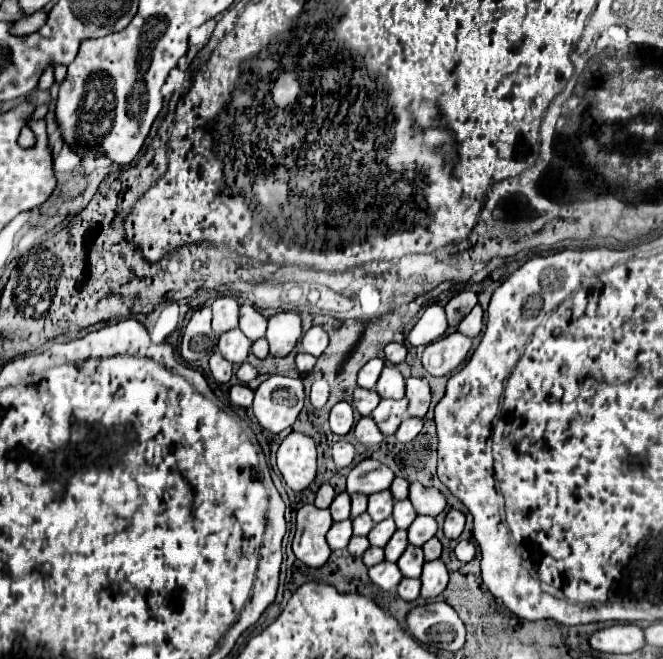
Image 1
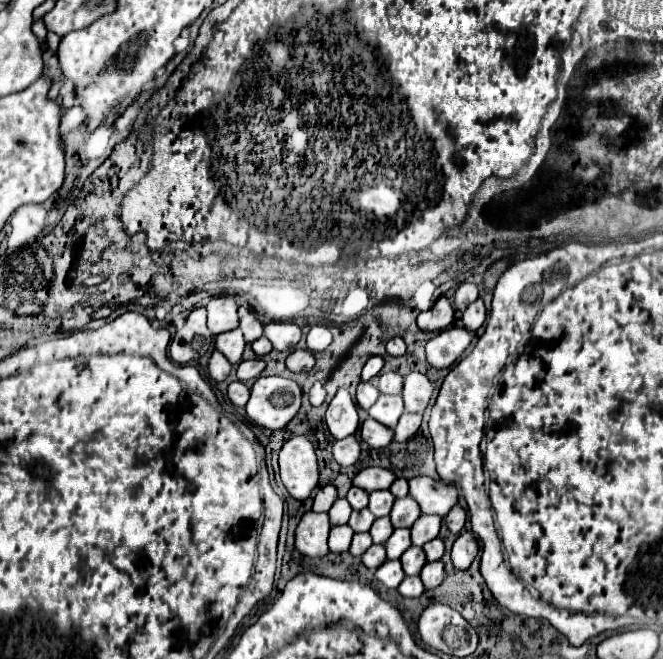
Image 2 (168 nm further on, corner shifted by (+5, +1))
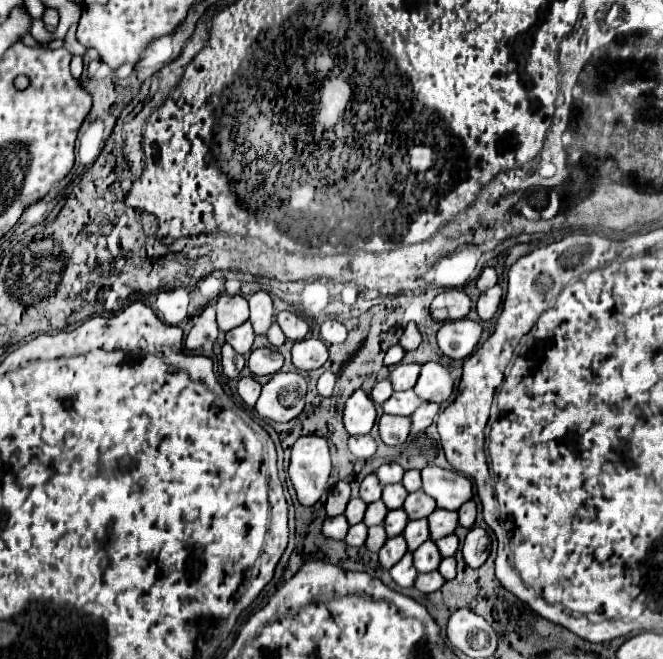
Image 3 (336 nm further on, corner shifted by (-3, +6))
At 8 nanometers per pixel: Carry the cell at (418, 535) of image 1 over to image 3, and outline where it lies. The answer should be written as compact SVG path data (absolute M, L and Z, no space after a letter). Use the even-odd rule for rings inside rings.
M437 508L427 520L429 520L429 530L431 530L431 540L437 540L447 534L453 534L457 526L457 512Z

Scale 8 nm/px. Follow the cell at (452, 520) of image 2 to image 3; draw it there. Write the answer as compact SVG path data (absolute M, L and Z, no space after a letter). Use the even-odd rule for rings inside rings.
M473 500L465 502L457 512L459 512L459 524L465 526L465 528L471 528L473 522L475 522L475 514L477 514L477 510L475 510L475 502L473 502Z

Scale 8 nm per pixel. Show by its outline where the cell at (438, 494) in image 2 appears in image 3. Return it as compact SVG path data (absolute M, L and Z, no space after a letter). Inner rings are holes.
M427 466L421 470L421 478L423 492L437 502L437 508L459 510L461 504L465 504L473 496L471 480L459 472L439 466Z

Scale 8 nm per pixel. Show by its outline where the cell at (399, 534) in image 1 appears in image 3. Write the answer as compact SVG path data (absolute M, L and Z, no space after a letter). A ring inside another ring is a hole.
M411 520L411 522L405 526L403 536L405 536L405 540L407 540L409 552L415 552L425 540L429 540L427 520Z

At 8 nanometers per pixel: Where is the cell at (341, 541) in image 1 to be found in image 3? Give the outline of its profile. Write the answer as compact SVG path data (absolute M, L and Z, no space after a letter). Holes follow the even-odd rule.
M359 522L359 524L355 524L355 526L349 528L345 542L347 542L349 546L363 546L365 538L367 538L367 526L365 526L363 522Z

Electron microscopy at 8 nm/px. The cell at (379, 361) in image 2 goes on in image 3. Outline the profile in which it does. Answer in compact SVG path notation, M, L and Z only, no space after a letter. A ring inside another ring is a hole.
M397 344L397 346L391 346L391 348L387 350L387 354L385 354L383 364L385 364L385 366L395 366L395 364L401 362L403 354L405 354L405 350L403 350L399 344Z

